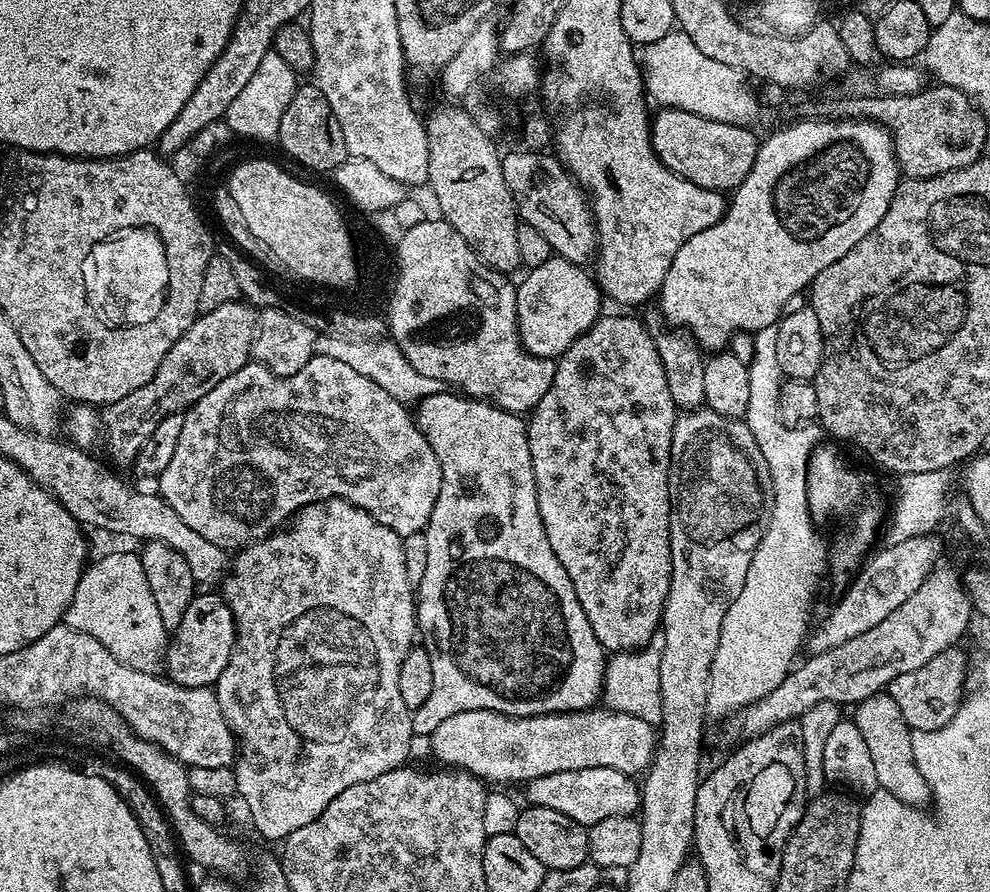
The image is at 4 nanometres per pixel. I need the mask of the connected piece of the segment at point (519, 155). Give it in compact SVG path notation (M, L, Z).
M544 150L519 151L505 151L500 157L502 178L506 178L506 186L510 186L519 219L534 226L534 230L550 242L555 255L581 266L587 265L595 257L598 237L584 189L555 155Z

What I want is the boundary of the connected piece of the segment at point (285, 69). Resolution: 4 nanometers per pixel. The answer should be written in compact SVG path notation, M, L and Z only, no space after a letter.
M270 51L262 58L254 75L246 82L246 87L238 94L227 108L225 121L229 124L233 135L244 136L260 142L274 142L278 139L280 119L286 106L290 104L292 96L298 87L298 76L281 57Z

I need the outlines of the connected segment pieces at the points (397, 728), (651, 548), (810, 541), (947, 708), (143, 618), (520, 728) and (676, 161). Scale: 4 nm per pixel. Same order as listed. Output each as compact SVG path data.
M334 499L324 500L320 504L307 504L301 512L297 512L288 521L285 527L273 532L271 536L267 536L264 540L257 540L255 544L239 549L231 557L228 575L222 581L222 595L224 601L230 606L232 617L236 623L236 641L234 642L234 650L230 654L230 662L226 662L226 670L222 670L222 674L217 678L214 691L218 698L218 706L222 710L222 718L226 718L230 730L235 734L238 741L238 755L234 765L236 791L239 799L244 799L244 804L248 807L249 814L252 815L252 824L256 827L257 834L264 840L282 842L287 836L294 834L294 830L306 826L306 822L314 822L314 818L318 818L318 814L322 814L322 810L326 810L326 806L330 806L330 802L334 802L334 798L338 798L338 794L342 794L342 790L350 790L350 786L358 786L358 782L370 782L370 778L378 778L378 774L386 774L390 770L401 767L407 761L404 759L407 758L408 751L412 748L414 733L412 731L412 713L409 712L407 706L402 702L402 693L398 691L398 670L402 666L402 658L406 658L406 654L414 646L415 640L412 639L417 639L418 625L416 622L417 597L414 595L414 587L406 578L402 537L394 530L382 526L382 522L378 522L366 510L349 504L347 500Z
M604 314L594 322L594 326L590 326L590 330L586 330L586 334L579 336L556 360L554 382L550 382L550 390L546 390L542 402L538 402L538 406L532 409L526 420L538 514L542 518L546 538L550 538L550 550L554 550L554 558L562 562L562 570L570 574L570 582L574 582L574 594L578 594L578 602L582 602L582 610L586 610L590 630L594 630L594 638L598 638L598 642L608 654L635 652L637 648L645 648L653 636L657 635L662 624L664 603L668 601L672 581L668 471L677 415L678 409L674 399L670 398L669 387L666 386L662 360L651 334L645 328L645 321L640 318L635 320L632 316Z
M771 324L760 329L755 333L754 342L754 358L748 364L748 373L750 374L750 406L748 407L748 415L746 423L750 434L754 434L754 442L758 442L758 450L762 452L762 458L768 467L768 478L770 481L770 515L768 518L768 529L764 531L762 542L758 546L758 550L754 550L754 558L750 562L750 570L746 570L746 582L742 586L742 594L738 594L738 598L734 598L734 602L730 606L730 610L726 610L726 618L722 618L722 630L718 638L718 648L714 654L714 660L710 666L710 682L708 683L708 716L711 719L723 721L725 718L731 718L737 712L741 712L746 706L750 706L754 702L758 702L762 698L766 698L766 694L770 694L781 682L785 680L788 673L794 667L794 661L797 659L796 651L801 651L802 645L805 643L806 637L810 631L810 623L808 624L808 611L812 608L812 595L816 592L816 587L820 584L820 575L825 575L826 565L828 563L829 545L824 544L822 537L816 533L818 527L817 521L814 519L812 512L808 509L808 491L806 490L806 474L808 473L808 459L812 456L812 451L821 443L822 432L815 423L806 425L804 428L791 428L777 418L778 414L778 390L780 389L780 367L778 366L778 330L776 324Z
M963 647L947 648L938 654L938 658L930 658L926 666L918 666L918 670L910 670L910 674L898 674L894 682L890 682L886 694L898 702L898 710L902 710L902 718L906 718L908 727L913 732L929 732L938 730L954 718L966 695L966 681L970 667L970 656L963 652Z
M135 551L108 552L94 564L90 574L81 576L74 598L64 611L63 623L82 630L82 634L90 634L90 638L98 638L118 662L134 670L152 672L166 651L166 629L139 555Z
M597 706L586 712L555 712L545 716L507 716L501 712L465 708L462 714L438 722L432 732L432 752L441 760L441 765L452 770L468 772L481 782L497 780L497 785L523 785L546 774L562 774L562 770L590 770L594 766L610 766L610 770L622 770L629 774L640 774L652 762L656 753L657 729L650 722L642 722L632 714L609 712Z
M660 108L651 117L652 148L666 167L682 178L702 186L706 190L731 193L743 182L754 166L754 158L760 149L758 136L751 127L743 124L727 124L698 114L690 114L681 108Z

